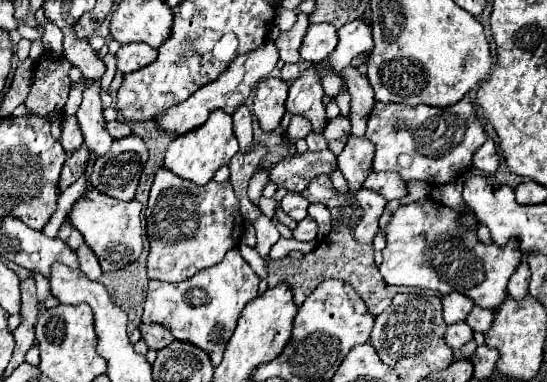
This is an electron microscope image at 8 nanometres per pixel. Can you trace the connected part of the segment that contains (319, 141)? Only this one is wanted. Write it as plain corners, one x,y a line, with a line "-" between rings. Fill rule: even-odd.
310,134
308,138
306,138
306,142
308,142
308,150
310,152
320,152
320,150
328,150
328,142
326,142
326,138
322,136
322,134

